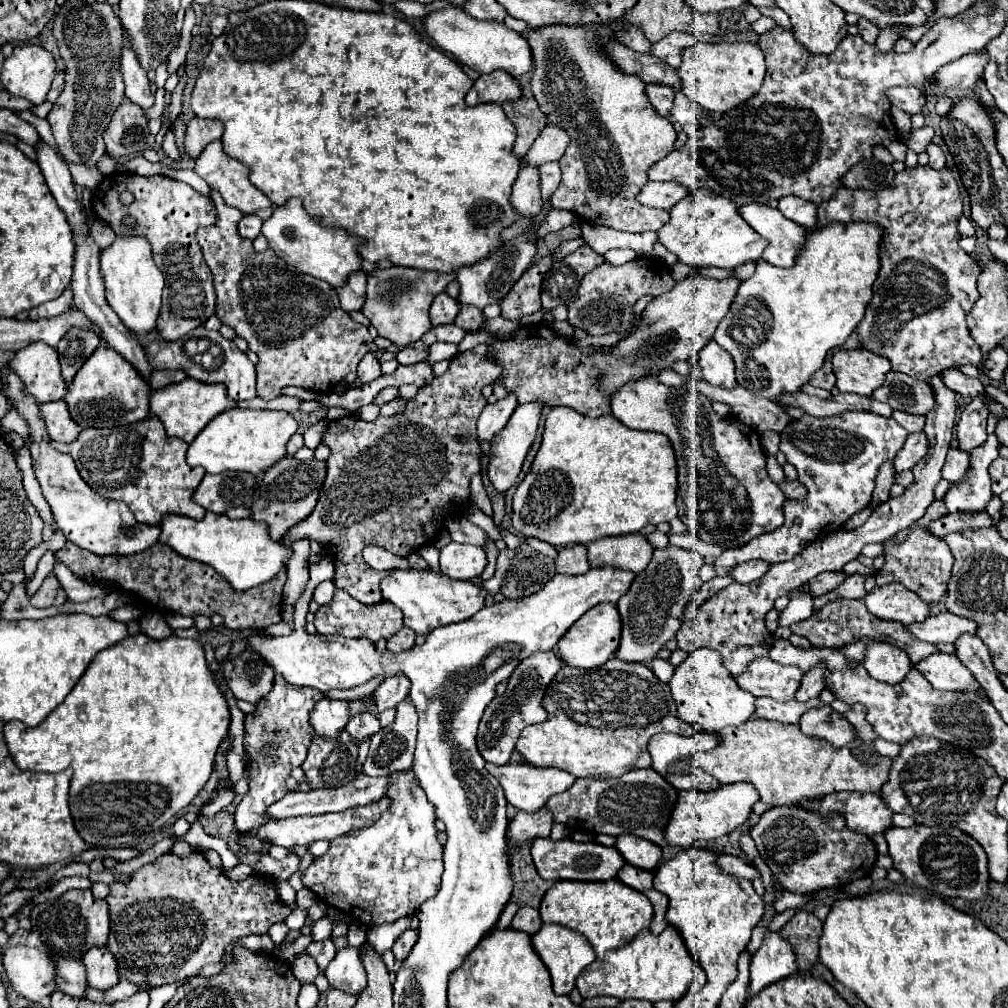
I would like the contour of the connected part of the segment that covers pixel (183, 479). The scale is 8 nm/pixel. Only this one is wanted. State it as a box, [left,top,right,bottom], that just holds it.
[50,415,206,525]

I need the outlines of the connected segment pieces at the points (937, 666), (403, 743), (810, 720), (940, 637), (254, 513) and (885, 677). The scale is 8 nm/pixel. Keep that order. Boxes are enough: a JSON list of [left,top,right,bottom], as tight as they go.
[[914,653,982,691],[364,697,418,777],[800,703,854,747],[910,613,978,643],[250,457,326,537],[862,643,912,685]]

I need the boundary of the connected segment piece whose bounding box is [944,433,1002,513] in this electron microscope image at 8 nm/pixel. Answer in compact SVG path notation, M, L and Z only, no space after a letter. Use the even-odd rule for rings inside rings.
M988 435L986 443L970 453L970 471L964 479L952 483L948 493L944 495L944 503L950 513L958 511L982 511L992 497L990 491L990 475L988 465L998 457L1000 449L998 437Z

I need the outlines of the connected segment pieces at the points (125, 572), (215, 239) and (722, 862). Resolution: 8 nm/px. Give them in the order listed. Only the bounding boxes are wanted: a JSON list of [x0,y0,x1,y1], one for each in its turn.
[[58,543,286,631],[198,191,372,401],[716,853,760,881]]

